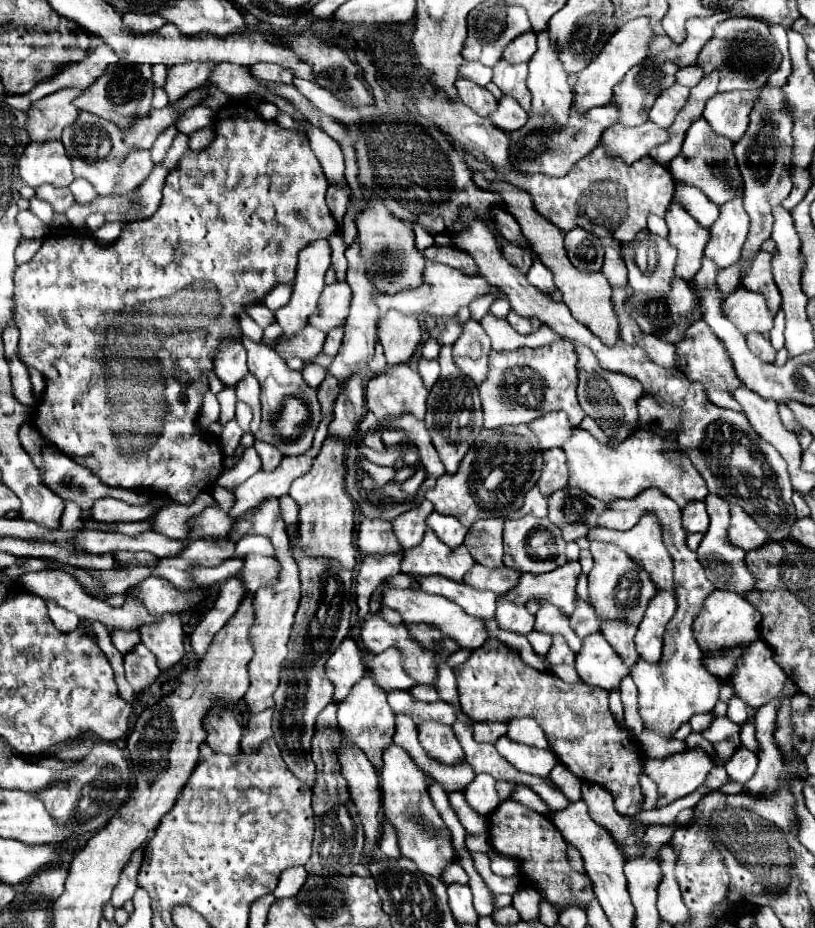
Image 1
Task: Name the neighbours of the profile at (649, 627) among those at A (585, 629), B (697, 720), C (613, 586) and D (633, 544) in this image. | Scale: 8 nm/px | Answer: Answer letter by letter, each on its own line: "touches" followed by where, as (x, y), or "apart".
A: apart
B: apart
C: touches (646, 608)
D: touches (666, 590)

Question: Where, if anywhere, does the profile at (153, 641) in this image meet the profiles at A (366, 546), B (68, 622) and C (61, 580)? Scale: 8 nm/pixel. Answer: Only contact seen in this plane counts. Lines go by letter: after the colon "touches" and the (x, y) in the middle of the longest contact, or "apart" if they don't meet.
A: apart
B: apart
C: touches (148, 624)

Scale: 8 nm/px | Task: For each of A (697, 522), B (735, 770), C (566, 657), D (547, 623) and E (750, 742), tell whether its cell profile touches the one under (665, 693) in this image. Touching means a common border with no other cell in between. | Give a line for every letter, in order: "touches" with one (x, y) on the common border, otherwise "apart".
A: touches (682, 521)
B: apart
C: apart
D: apart
E: apart

